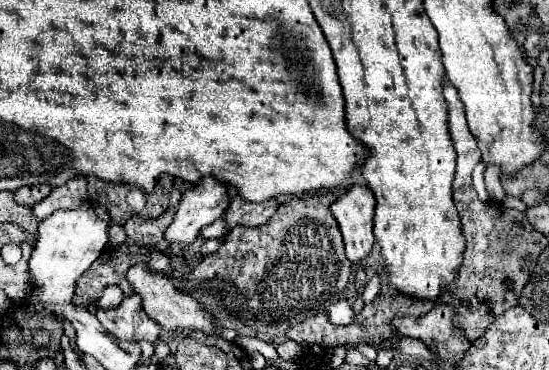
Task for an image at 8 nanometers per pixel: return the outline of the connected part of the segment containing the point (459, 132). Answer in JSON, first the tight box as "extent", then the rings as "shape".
{"extent":[443,83,481,189],"shape":[[[445,83],[443,95],[449,105],[449,131],[451,131],[453,147],[457,151],[457,173],[455,173],[453,187],[461,189],[463,185],[473,185],[471,173],[473,173],[473,167],[481,161],[481,151],[477,147],[475,137],[471,135],[471,131],[467,127],[465,109],[457,95],[457,89],[451,83]]]}

